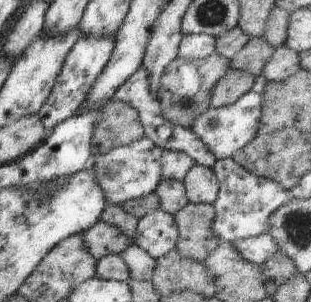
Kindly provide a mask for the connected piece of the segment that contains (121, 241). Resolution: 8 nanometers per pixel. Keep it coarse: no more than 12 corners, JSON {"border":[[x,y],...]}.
{"border":[[102,221],[82,233],[96,260],[120,254],[133,243]]}

